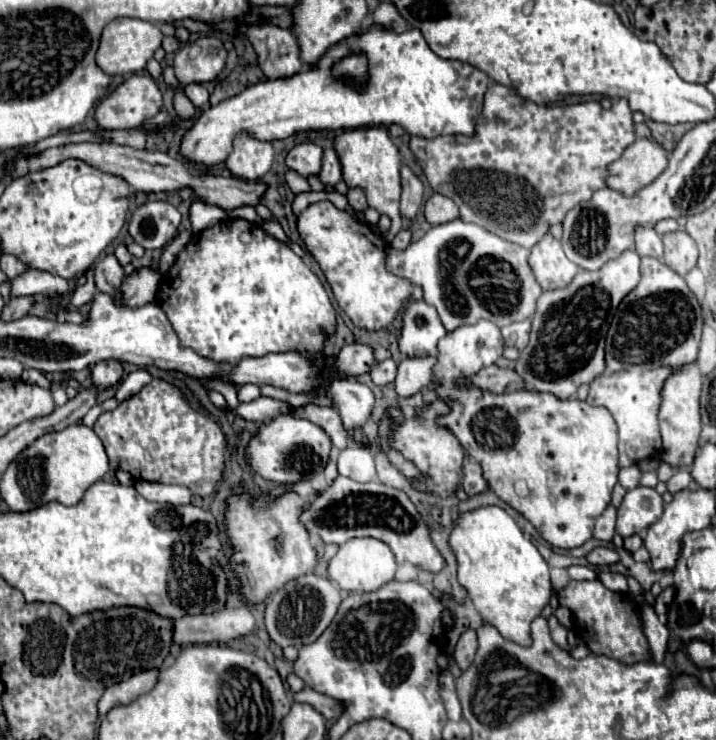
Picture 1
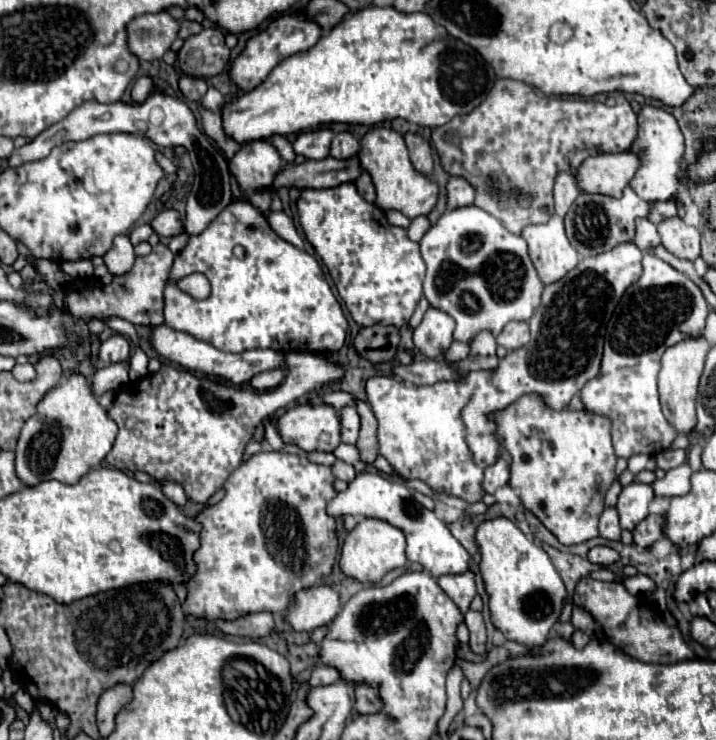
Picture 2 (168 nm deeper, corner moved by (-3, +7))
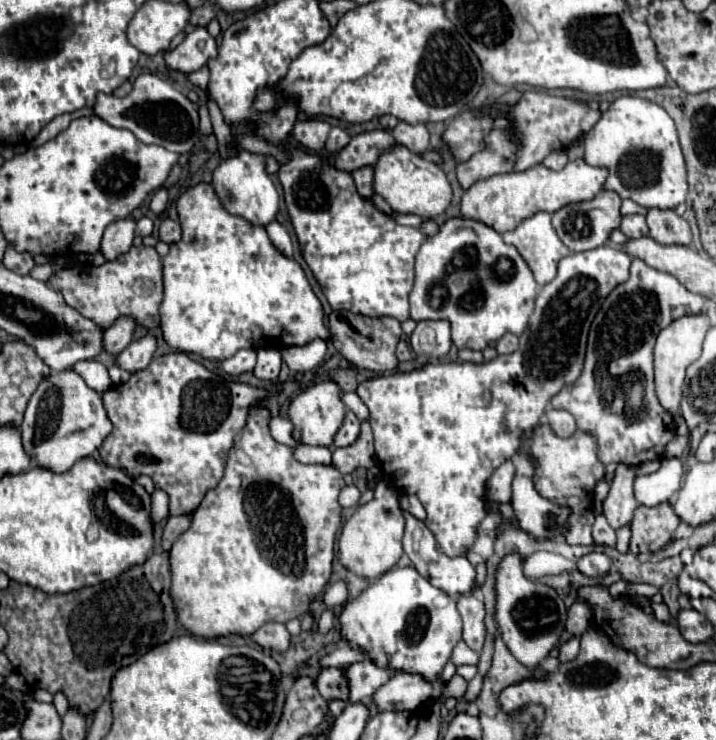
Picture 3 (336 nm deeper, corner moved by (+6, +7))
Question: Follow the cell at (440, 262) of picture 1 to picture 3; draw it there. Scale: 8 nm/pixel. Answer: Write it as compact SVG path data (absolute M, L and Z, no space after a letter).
M453 218L447 220L439 232L419 248L417 252L417 264L415 264L415 284L409 294L411 300L411 318L415 322L421 320L449 320L451 322L451 334L453 344L457 348L469 348L469 350L483 350L489 342L499 340L505 332L521 336L529 316L535 308L537 298L537 282L533 278L533 272L529 270L527 262L521 258L515 246L509 246L501 240L501 236L475 220L461 220Z

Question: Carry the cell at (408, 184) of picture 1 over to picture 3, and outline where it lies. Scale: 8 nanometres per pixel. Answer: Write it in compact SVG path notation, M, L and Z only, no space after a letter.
M399 122L391 132L401 146L409 148L415 154L423 154L429 148L429 132L425 124Z

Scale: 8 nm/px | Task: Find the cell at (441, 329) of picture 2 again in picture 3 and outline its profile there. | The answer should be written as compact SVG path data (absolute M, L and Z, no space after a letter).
M423 320L411 334L411 348L415 354L429 360L439 360L451 350L451 324L445 320Z

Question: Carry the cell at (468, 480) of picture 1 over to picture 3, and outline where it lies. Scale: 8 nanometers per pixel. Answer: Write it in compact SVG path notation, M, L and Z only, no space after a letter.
M511 460L503 462L487 482L487 498L491 502L509 504L511 502L511 476L515 478L515 466Z

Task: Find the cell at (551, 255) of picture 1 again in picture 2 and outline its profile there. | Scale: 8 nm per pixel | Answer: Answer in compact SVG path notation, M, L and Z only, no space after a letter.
M552 216L546 224L526 226L522 238L528 242L528 254L544 284L562 280L580 262L578 252L564 234L560 216Z

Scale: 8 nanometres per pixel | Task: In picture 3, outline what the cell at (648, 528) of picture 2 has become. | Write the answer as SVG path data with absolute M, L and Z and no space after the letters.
M661 502L659 506L639 506L635 510L631 530L631 552L657 552L671 544L671 534L679 526L679 518L673 512L669 502Z

